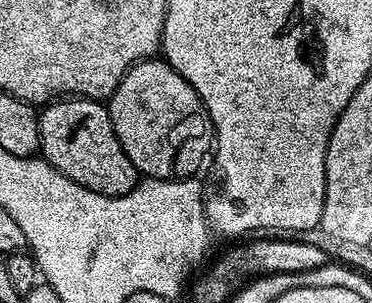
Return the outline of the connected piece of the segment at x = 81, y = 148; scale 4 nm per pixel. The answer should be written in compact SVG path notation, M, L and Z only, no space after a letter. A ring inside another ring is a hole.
M80 97L50 101L40 108L39 133L40 154L55 169L59 169L59 173L71 177L71 181L107 197L126 195L137 187L139 173L135 165L131 165L127 153L123 153L119 137L115 137L109 108L104 102Z

